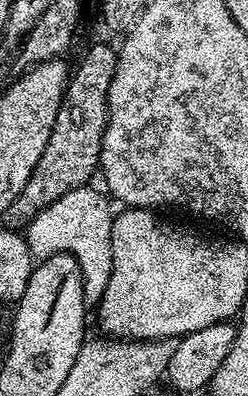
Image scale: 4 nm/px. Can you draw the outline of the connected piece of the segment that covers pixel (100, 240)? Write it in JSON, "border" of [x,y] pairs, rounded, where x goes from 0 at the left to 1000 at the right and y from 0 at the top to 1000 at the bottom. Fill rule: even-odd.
{"border":[[[375,467],[327,470],[246,492],[222,513],[177,525],[117,566],[101,601],[137,652],[177,654],[206,644],[278,639],[323,669],[339,705],[339,755],[383,775],[407,760],[415,735],[456,682],[460,634],[448,624],[448,576],[508,525],[488,503],[444,497]]]}

